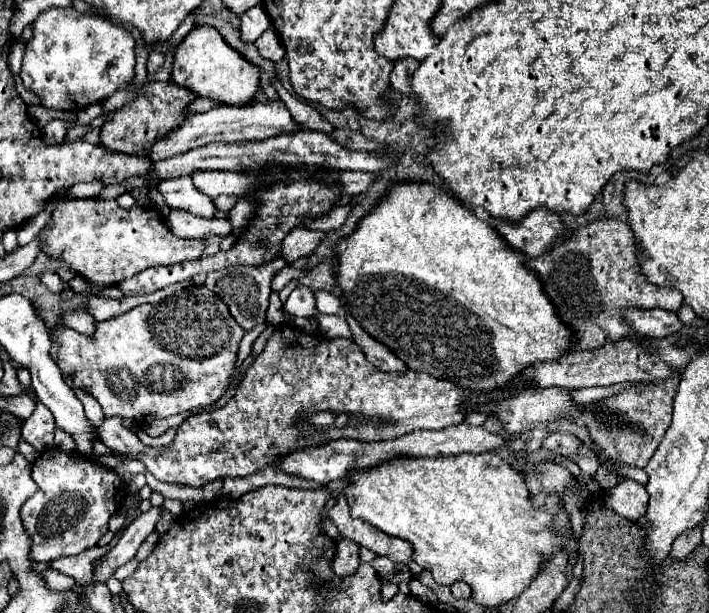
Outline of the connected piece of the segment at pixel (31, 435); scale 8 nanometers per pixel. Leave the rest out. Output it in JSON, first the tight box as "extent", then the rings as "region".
{"extent":[20,403,56,451],"region":[[[38,403],[32,417],[24,421],[20,433],[22,433],[22,439],[28,441],[34,449],[46,451],[54,447],[54,429],[56,429],[54,417],[46,407],[42,407],[42,403]]]}

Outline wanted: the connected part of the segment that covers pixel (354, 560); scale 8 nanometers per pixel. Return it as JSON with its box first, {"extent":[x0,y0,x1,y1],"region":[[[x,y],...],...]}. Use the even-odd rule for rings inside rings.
{"extent":[334,539,360,575],"region":[[[340,539],[338,543],[338,553],[336,553],[336,559],[334,559],[334,571],[336,575],[350,575],[354,573],[360,563],[360,557],[358,557],[358,543],[354,543],[352,539]]]}

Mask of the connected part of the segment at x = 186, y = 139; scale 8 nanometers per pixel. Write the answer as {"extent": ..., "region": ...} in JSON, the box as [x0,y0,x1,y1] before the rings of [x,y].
{"extent":[150,99,302,163],"region":[[[280,99],[274,101],[266,101],[266,103],[248,103],[246,107],[216,107],[212,111],[206,113],[196,113],[190,115],[180,129],[170,131],[164,139],[158,139],[158,143],[154,143],[150,147],[150,159],[156,163],[160,159],[168,159],[180,153],[186,153],[194,147],[202,147],[206,143],[214,143],[214,141],[226,141],[226,143],[238,143],[238,141],[264,141],[270,139],[274,135],[280,133],[296,133],[302,131],[302,127],[294,121],[294,117],[290,115],[290,111],[286,109],[286,105]]]}

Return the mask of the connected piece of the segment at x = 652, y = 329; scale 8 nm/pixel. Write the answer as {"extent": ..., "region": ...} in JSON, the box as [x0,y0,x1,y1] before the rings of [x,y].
{"extent":[626,309,682,339],"region":[[[626,309],[626,321],[644,337],[662,339],[666,335],[672,335],[682,327],[682,321],[676,317],[676,313],[666,309],[650,309],[650,311],[638,311],[638,309]]]}

